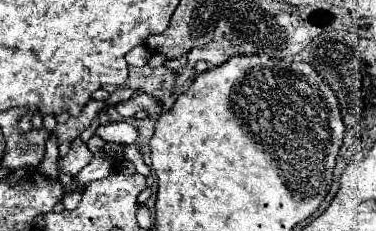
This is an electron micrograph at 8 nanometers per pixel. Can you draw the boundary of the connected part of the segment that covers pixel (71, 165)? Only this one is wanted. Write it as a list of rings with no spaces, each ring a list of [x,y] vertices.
[[[76,136],[70,144],[68,156],[58,162],[58,175],[63,171],[73,177],[76,176],[86,164],[90,164],[92,156],[94,154],[88,150],[88,146],[80,140],[80,136]]]

